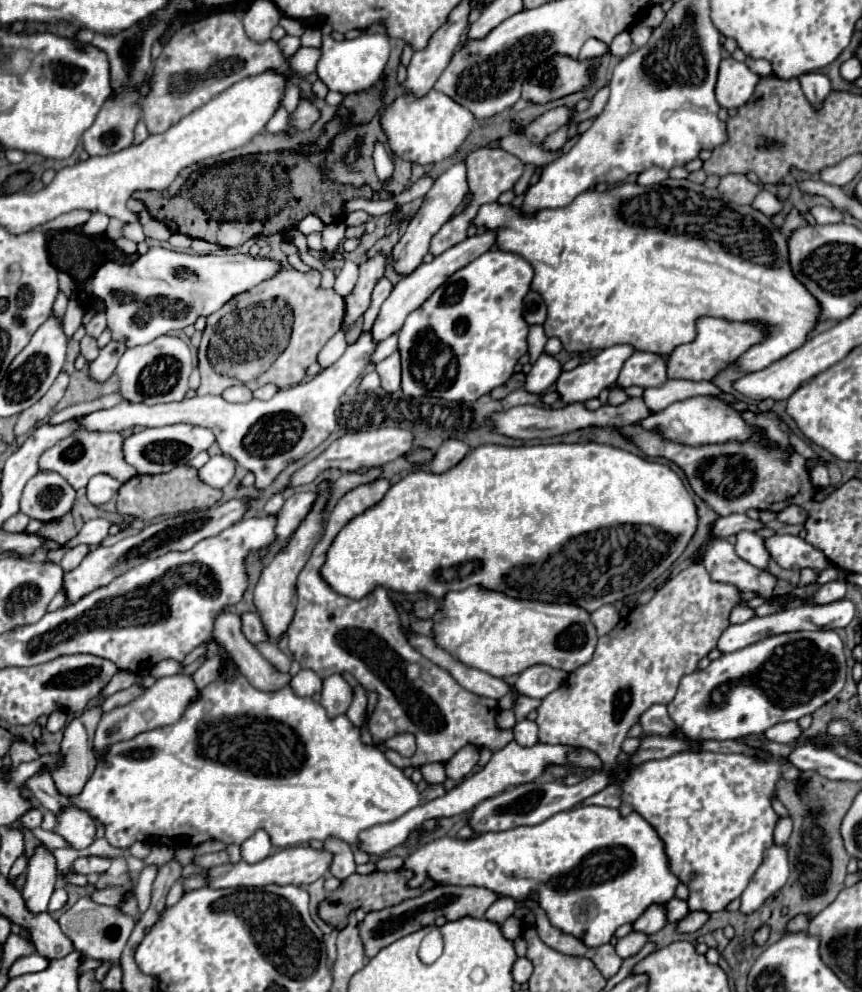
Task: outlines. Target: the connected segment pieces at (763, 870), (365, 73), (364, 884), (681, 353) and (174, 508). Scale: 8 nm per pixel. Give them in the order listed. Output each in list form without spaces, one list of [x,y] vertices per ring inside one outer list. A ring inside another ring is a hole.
[[[773,844],[765,850],[763,864],[751,878],[749,886],[741,894],[741,912],[751,914],[755,912],[771,894],[775,894],[789,878],[789,860],[787,860],[787,846]]]
[[[326,23],[323,32],[323,46],[321,46],[321,58],[317,64],[317,74],[319,78],[327,84],[329,90],[341,92],[341,94],[353,94],[353,92],[363,92],[375,86],[385,72],[385,64],[389,60],[389,40],[385,34],[367,34],[363,32],[361,36],[353,40],[343,40],[335,42],[331,38],[333,28],[330,23]]]
[[[401,868],[401,870],[393,870],[393,872],[371,872],[367,876],[361,876],[357,872],[353,872],[351,876],[347,876],[341,886],[337,890],[333,890],[325,900],[319,902],[317,906],[317,912],[319,912],[319,918],[323,922],[327,922],[331,928],[335,930],[343,930],[343,926],[349,924],[349,916],[357,910],[357,908],[363,908],[365,912],[375,912],[375,910],[383,910],[385,906],[395,906],[407,898],[415,898],[431,888],[435,888],[435,882],[427,880],[423,886],[419,888],[409,888],[409,880],[413,878],[413,872],[407,870],[407,868]]]
[[[701,318],[697,322],[697,338],[691,344],[677,346],[667,362],[669,378],[685,378],[685,380],[711,380],[719,370],[727,368],[735,362],[747,348],[761,342],[763,334],[755,324],[739,324],[727,322],[721,318]]]
[[[175,466],[165,474],[153,476],[133,476],[119,490],[117,512],[123,516],[133,516],[139,520],[153,520],[157,516],[181,514],[189,510],[207,510],[221,500],[221,490],[215,490],[199,480],[197,470],[191,466]]]

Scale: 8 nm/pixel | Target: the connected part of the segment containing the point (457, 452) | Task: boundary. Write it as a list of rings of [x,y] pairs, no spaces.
[[[447,440],[441,444],[441,448],[435,454],[435,460],[429,464],[433,474],[443,474],[447,470],[451,470],[453,466],[457,466],[465,454],[469,452],[469,446],[465,442],[459,440]]]

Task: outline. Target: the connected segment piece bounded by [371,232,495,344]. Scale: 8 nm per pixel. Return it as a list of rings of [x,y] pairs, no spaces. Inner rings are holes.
[[[483,232],[483,234],[479,234],[479,236],[473,236],[473,238],[463,240],[461,244],[457,244],[457,246],[449,248],[447,252],[443,252],[441,256],[435,256],[433,262],[421,264],[421,266],[417,266],[411,274],[407,274],[407,276],[391,290],[389,298],[381,304],[379,314],[377,314],[377,318],[375,318],[375,324],[373,324],[373,330],[371,330],[373,342],[379,344],[379,342],[383,342],[385,338],[389,338],[391,334],[397,334],[397,332],[401,330],[405,318],[407,318],[413,310],[417,310],[451,274],[455,274],[457,270],[461,270],[463,266],[467,266],[469,262],[473,262],[475,258],[479,258],[481,254],[485,254],[487,250],[491,250],[493,244],[495,244],[495,236],[493,236],[491,232]]]

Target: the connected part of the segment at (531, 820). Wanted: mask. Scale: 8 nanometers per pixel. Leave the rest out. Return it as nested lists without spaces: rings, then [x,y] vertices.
[[[597,772],[597,774],[585,778],[583,782],[575,784],[575,786],[565,786],[565,784],[557,784],[557,782],[515,786],[515,788],[505,790],[503,794],[497,794],[493,798],[487,798],[479,806],[475,806],[473,816],[471,816],[471,828],[475,832],[483,834],[483,832],[503,832],[503,830],[511,830],[511,828],[517,828],[517,826],[541,824],[543,820],[551,818],[553,814],[575,808],[585,798],[607,788],[607,782],[611,782],[611,778],[607,778],[607,774],[603,774],[603,772]]]

